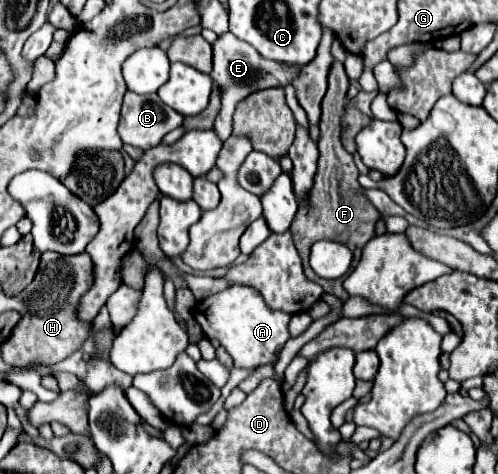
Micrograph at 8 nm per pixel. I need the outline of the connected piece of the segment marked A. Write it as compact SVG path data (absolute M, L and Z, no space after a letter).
M233 285L221 293L209 295L195 307L195 321L209 339L217 339L231 355L233 365L241 369L255 369L261 365L275 365L279 351L289 339L289 313L273 311L265 305L261 293L253 287Z

